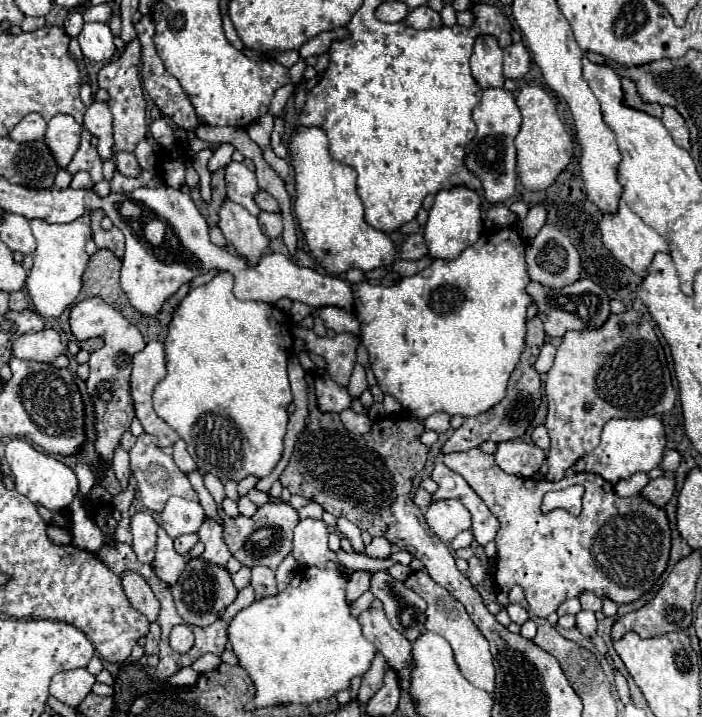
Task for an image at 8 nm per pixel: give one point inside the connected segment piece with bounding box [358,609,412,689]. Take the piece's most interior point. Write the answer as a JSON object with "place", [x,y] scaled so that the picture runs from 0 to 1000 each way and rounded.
{"place":[564,904]}

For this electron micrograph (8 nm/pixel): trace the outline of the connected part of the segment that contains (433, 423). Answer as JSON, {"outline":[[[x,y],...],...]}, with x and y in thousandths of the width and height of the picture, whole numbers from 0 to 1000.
{"outline":[[[618,576],[604,587],[610,601],[621,601],[621,604],[632,604],[641,596],[641,579],[635,576]]]}

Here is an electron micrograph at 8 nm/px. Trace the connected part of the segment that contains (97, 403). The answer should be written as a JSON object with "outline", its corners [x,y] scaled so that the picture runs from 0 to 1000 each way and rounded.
{"outline":[[[142,414],[120,417],[120,420],[114,420],[103,428],[100,459],[103,459],[103,464],[111,476],[120,476],[120,473],[128,473],[128,470],[145,470],[148,473],[148,484],[128,495],[128,503],[125,503],[128,526],[123,531],[125,551],[134,562],[134,576],[137,576],[134,626],[137,626],[137,632],[142,635],[142,640],[148,646],[148,651],[140,657],[140,665],[148,668],[151,649],[160,643],[162,626],[168,623],[168,615],[171,615],[174,604],[182,601],[182,596],[191,584],[188,554],[185,554],[185,545],[182,545],[185,517],[188,517],[188,498],[191,498],[191,492],[205,487],[208,478],[202,473],[202,464]]]}

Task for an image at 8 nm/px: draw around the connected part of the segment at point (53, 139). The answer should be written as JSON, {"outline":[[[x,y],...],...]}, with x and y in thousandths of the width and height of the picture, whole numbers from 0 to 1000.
{"outline":[[[80,160],[68,169],[66,202],[71,205],[80,230],[97,233],[114,199],[114,174],[100,160]]]}

